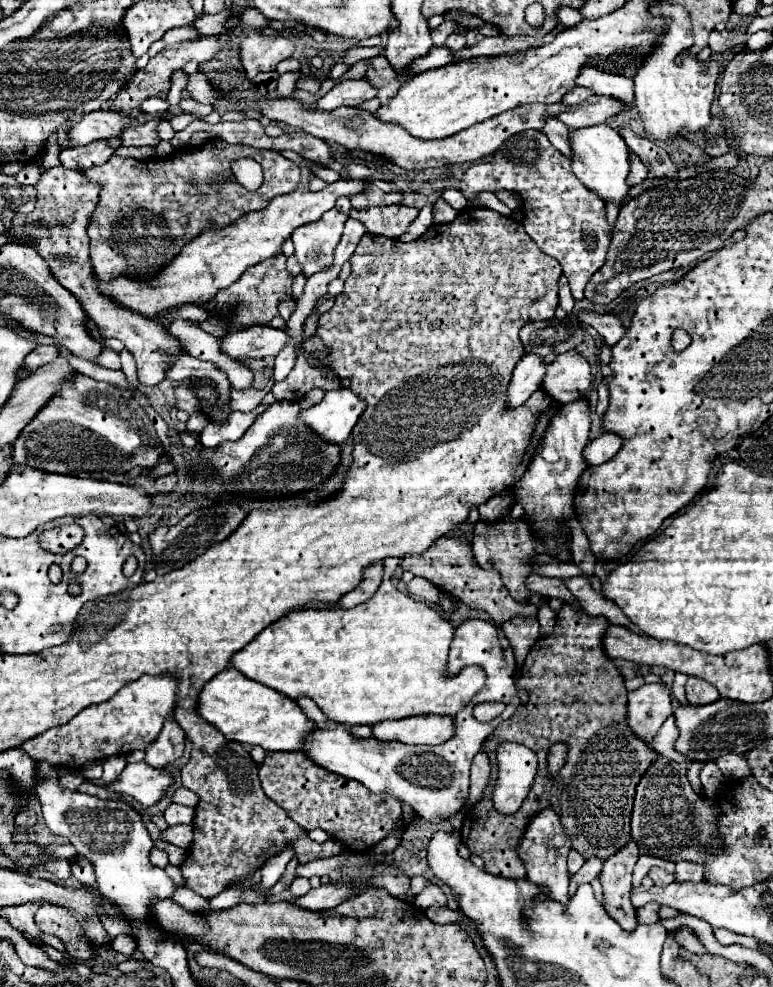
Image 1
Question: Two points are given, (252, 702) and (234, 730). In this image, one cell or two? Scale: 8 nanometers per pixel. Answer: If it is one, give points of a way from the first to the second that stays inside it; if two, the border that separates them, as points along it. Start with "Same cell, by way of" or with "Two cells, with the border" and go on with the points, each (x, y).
Same cell, by way of (243, 714)

